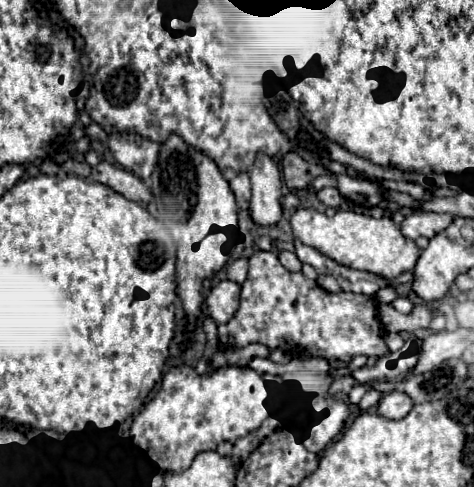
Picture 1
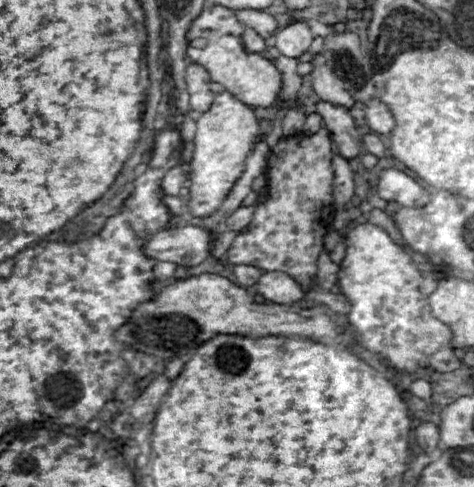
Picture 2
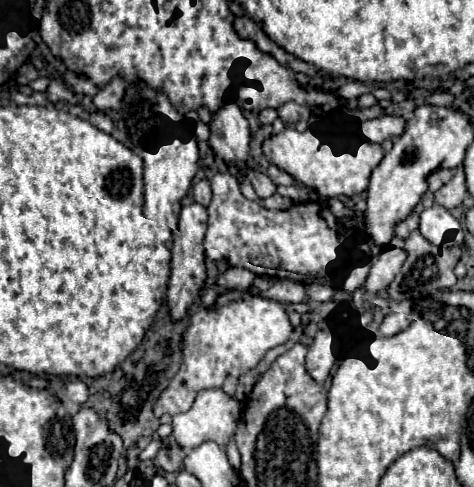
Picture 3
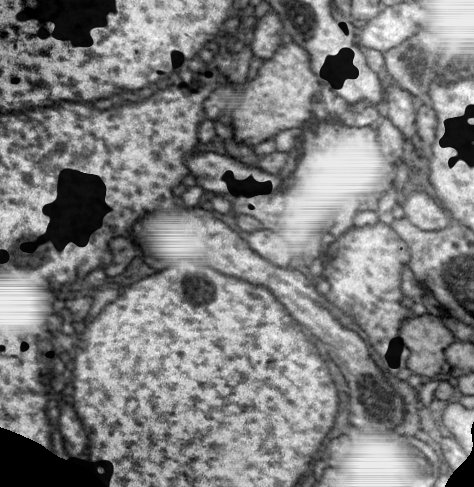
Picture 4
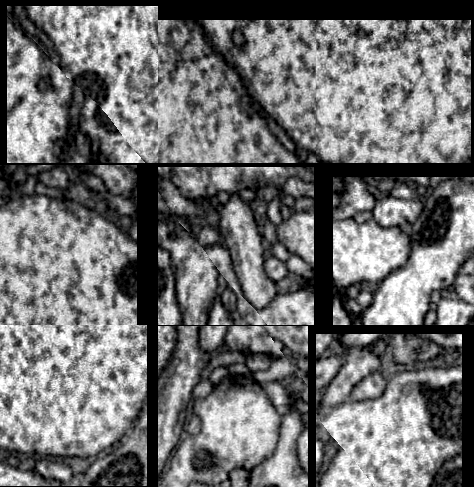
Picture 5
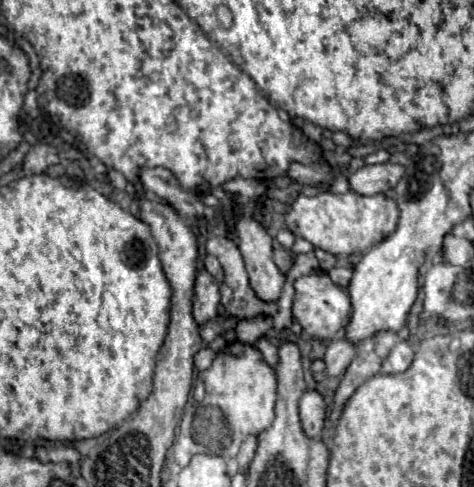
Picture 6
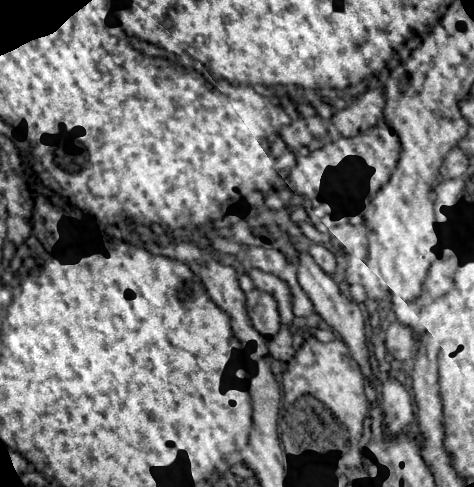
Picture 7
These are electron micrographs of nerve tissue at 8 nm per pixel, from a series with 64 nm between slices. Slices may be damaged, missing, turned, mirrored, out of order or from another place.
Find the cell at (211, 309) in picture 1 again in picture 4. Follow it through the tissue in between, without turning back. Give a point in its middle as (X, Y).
(274, 248)

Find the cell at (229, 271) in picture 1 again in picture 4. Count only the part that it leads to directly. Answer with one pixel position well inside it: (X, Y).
(247, 223)

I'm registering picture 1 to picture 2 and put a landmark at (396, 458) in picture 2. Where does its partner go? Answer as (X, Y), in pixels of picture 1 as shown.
(54, 424)

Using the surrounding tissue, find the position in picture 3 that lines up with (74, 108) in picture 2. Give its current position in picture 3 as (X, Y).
(357, 5)

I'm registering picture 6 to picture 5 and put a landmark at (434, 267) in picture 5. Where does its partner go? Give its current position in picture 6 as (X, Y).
(421, 228)

